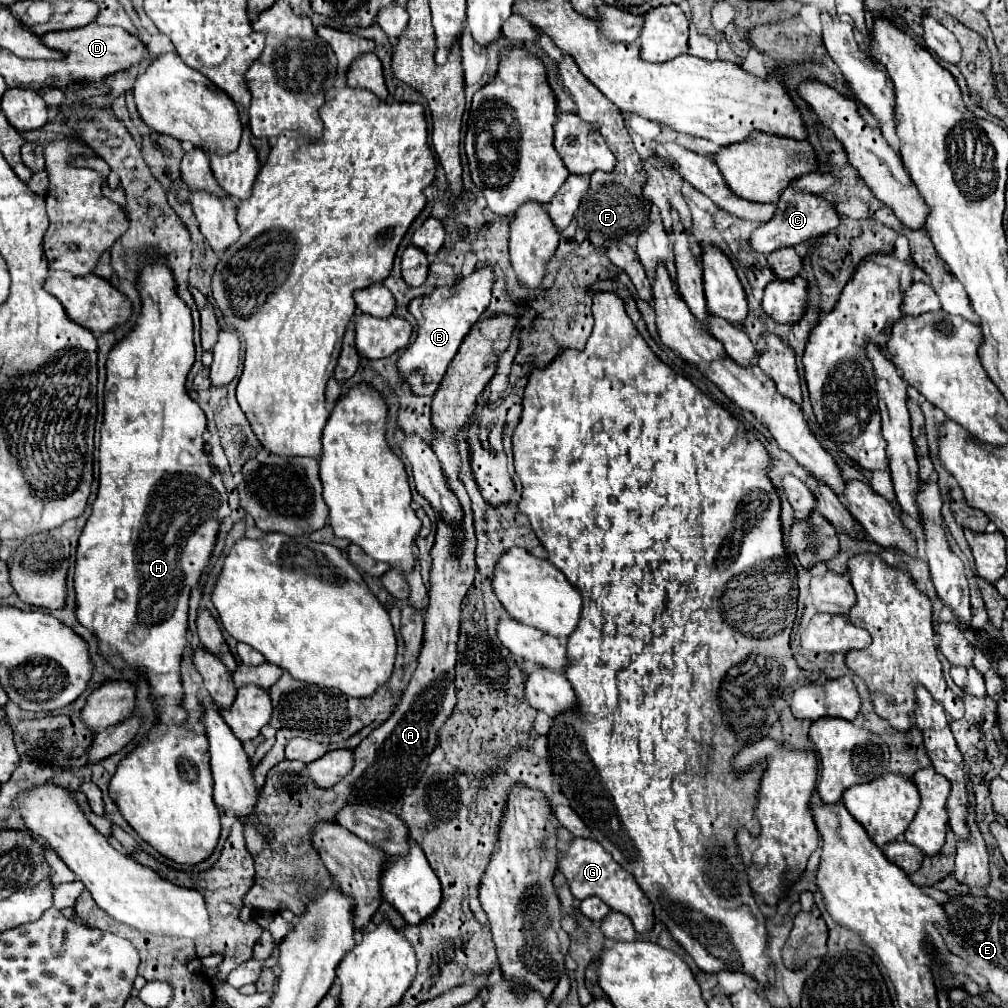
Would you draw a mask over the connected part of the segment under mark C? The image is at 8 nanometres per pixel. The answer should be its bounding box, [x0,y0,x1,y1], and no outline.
[748,187,838,255]

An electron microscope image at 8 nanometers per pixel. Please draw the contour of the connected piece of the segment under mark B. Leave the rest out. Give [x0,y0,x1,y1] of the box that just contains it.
[396,267,494,395]

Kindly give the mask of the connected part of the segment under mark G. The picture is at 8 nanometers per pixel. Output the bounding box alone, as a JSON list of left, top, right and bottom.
[558,837,654,933]

